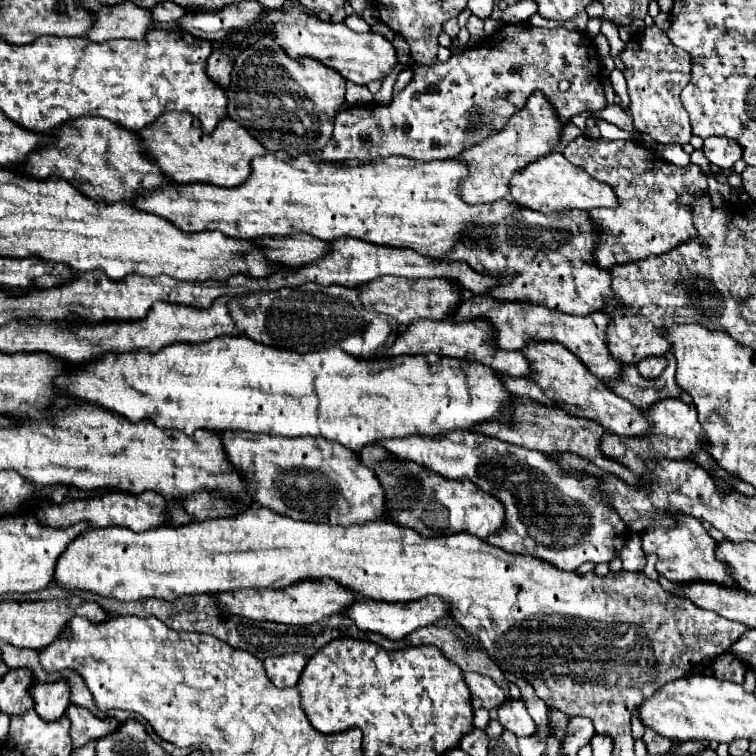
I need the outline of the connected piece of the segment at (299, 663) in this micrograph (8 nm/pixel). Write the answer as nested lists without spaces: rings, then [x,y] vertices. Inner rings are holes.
[[[283,654],[283,656],[275,656],[275,658],[267,658],[265,660],[267,678],[277,688],[295,686],[305,664],[307,664],[307,660],[301,654]]]

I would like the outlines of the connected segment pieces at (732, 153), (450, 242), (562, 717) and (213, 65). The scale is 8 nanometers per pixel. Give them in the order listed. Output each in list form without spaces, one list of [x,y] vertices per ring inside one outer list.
[[[707,138],[703,144],[703,152],[711,164],[715,164],[723,170],[733,168],[733,164],[737,160],[741,160],[741,156],[743,156],[739,142],[727,140],[727,138]]]
[[[269,152],[253,158],[251,170],[251,178],[235,190],[167,186],[167,190],[155,190],[151,198],[135,202],[135,208],[171,220],[183,232],[219,230],[241,240],[307,232],[325,242],[339,238],[359,238],[371,244],[391,242],[381,246],[411,248],[429,258],[443,258],[457,244],[463,244],[469,226],[513,220],[521,208],[521,204],[505,198],[491,204],[463,202],[459,182],[469,176],[469,166],[459,158],[423,162],[391,156],[373,162],[323,162]]]
[[[549,708],[547,716],[549,716],[549,734],[547,734],[547,740],[555,738],[555,740],[559,740],[559,746],[563,746],[565,736],[567,736],[567,726],[571,722],[571,716],[561,712],[559,708]]]
[[[215,50],[211,52],[211,56],[207,58],[207,76],[221,88],[229,86],[229,76],[231,76],[231,68],[233,62],[229,60],[229,56],[225,56],[223,52]]]

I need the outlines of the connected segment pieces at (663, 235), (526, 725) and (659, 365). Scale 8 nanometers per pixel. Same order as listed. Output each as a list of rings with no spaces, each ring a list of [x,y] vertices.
[[[587,136],[571,140],[563,156],[571,164],[585,168],[593,178],[613,186],[621,202],[619,208],[589,210],[601,230],[601,242],[595,252],[599,266],[611,270],[615,264],[645,260],[651,254],[665,254],[697,236],[691,220],[691,206],[697,198],[707,194],[707,178],[699,166],[689,164],[687,168],[679,168],[669,164],[635,140],[609,142],[605,138],[591,140]]]
[[[507,698],[497,708],[497,716],[499,716],[499,722],[503,724],[503,728],[511,730],[515,736],[531,736],[535,732],[535,722],[529,716],[523,700]]]
[[[643,358],[639,364],[637,364],[637,370],[641,376],[645,378],[659,378],[661,372],[667,368],[667,360],[665,358]]]

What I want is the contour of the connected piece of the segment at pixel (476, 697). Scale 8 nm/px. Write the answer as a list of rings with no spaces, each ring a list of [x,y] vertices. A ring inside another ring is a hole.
[[[463,674],[463,680],[471,690],[473,708],[483,706],[483,708],[491,710],[491,708],[497,708],[505,700],[503,690],[495,682],[491,682],[491,678],[487,678],[483,674]]]

